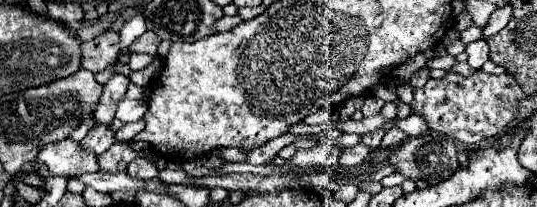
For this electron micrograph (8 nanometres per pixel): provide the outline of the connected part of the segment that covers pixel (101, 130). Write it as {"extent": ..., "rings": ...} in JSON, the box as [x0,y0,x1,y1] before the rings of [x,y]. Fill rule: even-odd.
{"extent":[81,124,115,154],"rings":[[[97,124],[89,130],[89,134],[81,140],[81,144],[91,150],[101,154],[103,150],[107,150],[107,146],[111,146],[111,142],[115,142],[115,132],[107,126],[107,124]]]}

